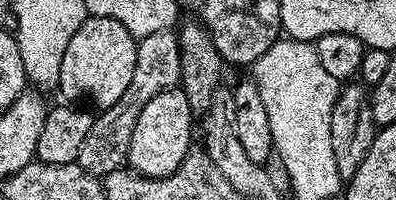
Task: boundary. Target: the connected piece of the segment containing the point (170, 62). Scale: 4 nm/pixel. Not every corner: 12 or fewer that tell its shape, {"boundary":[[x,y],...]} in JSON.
{"boundary":[[139,38],[134,79],[93,116],[75,164],[101,179],[128,160],[134,123],[179,85],[180,43]]}

